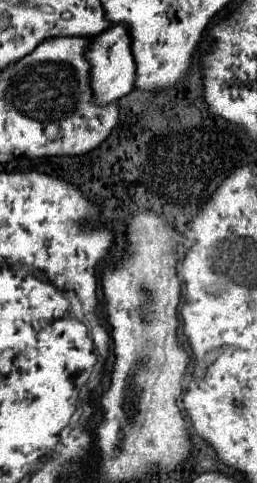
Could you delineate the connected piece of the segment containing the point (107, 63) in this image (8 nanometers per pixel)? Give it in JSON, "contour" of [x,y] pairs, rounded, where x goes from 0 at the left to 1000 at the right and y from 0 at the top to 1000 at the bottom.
{"contour":[[[444,52],[428,60],[412,60],[405,68],[358,77],[335,110],[335,126],[350,130],[350,176],[358,176],[358,193],[366,193],[366,209],[381,217],[420,217],[444,213],[459,205],[475,205],[482,197],[498,197],[521,184],[521,122],[506,110],[506,81],[498,81],[498,64],[475,52]]]}

